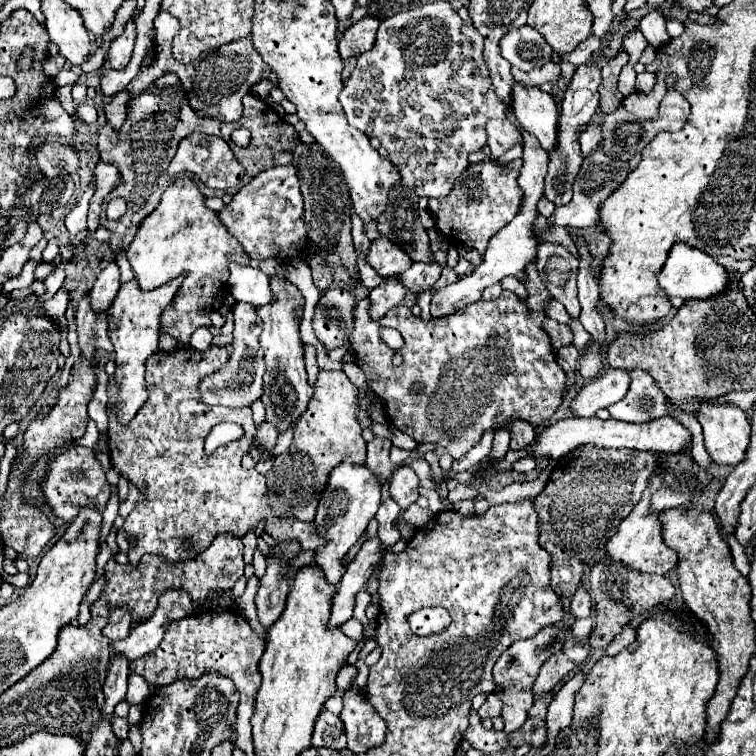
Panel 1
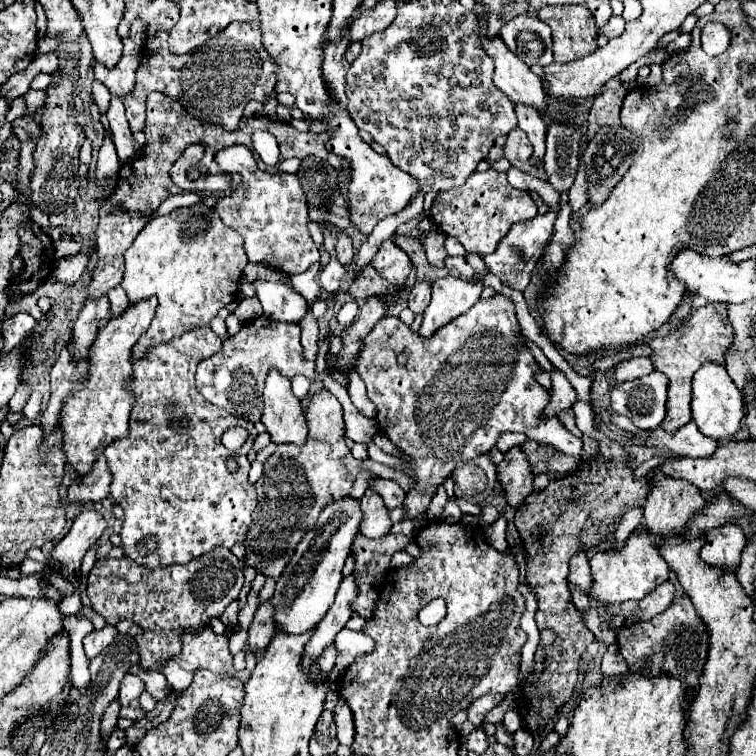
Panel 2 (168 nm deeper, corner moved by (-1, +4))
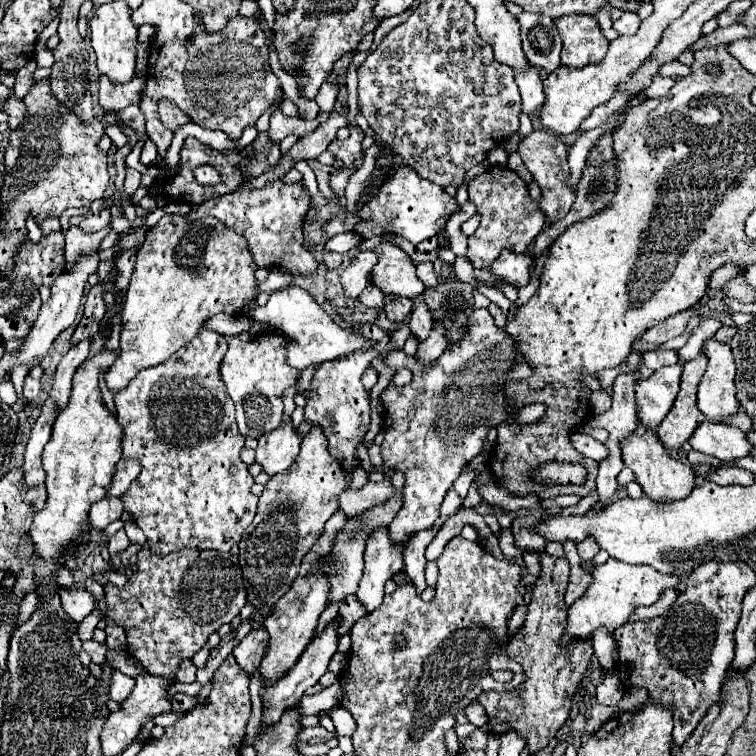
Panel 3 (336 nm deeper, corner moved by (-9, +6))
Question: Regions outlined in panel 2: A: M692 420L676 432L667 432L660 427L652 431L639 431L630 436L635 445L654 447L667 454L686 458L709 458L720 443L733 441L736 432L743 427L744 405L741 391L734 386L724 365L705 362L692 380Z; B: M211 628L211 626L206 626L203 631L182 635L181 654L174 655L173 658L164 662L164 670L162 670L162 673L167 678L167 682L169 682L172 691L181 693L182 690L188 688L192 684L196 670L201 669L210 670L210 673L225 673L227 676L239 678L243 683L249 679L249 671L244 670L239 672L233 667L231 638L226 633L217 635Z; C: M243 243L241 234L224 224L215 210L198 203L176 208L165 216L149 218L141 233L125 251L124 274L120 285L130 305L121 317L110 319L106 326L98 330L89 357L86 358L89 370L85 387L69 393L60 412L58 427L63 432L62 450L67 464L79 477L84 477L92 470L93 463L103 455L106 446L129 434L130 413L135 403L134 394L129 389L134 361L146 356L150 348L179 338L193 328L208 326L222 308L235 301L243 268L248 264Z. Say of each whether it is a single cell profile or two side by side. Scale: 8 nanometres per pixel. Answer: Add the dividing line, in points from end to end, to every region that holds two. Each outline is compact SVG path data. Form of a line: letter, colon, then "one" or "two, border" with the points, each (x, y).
A: two, border (692, 418), (702, 433), (720, 442)
B: one
C: two, border (130, 305), (151, 296), (157, 300), (149, 325), (132, 346), (131, 357), (134, 360)

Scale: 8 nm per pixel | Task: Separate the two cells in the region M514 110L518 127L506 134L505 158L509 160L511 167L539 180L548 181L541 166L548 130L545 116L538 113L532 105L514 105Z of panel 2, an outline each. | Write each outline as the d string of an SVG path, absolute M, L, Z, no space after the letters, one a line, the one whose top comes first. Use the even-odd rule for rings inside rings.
M514 105L515 115L518 120L518 128L529 137L533 145L532 162L541 166L546 151L546 137L548 125L545 116L538 113L532 105Z
M514 128L506 134L507 141L504 144L505 158L509 160L511 167L518 168L521 172L534 176L542 181L548 181L542 166L536 166L532 162L533 145L520 128Z

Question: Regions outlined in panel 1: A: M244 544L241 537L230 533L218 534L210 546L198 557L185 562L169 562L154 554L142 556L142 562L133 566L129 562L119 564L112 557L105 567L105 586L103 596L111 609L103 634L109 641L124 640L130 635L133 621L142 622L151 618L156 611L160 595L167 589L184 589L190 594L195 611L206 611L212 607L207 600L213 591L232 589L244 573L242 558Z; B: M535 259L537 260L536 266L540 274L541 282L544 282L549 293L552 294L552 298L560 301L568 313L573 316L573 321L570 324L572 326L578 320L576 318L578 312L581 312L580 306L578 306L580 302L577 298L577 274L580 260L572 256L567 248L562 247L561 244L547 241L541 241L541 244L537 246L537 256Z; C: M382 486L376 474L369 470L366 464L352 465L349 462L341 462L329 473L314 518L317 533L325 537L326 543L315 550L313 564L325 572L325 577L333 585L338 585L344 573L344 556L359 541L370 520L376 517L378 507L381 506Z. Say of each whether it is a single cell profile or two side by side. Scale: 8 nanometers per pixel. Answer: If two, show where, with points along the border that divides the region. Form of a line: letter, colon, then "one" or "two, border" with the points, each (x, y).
A: two, border (111, 609), (116, 605), (126, 604), (133, 620)
B: one
C: one

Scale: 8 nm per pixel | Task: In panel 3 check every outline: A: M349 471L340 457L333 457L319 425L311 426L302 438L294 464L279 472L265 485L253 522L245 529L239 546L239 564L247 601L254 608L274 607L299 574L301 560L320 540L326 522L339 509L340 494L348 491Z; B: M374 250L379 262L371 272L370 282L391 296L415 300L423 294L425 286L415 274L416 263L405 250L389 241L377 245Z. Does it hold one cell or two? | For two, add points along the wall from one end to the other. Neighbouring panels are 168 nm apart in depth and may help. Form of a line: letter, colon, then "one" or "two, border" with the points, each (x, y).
A: one
B: one

